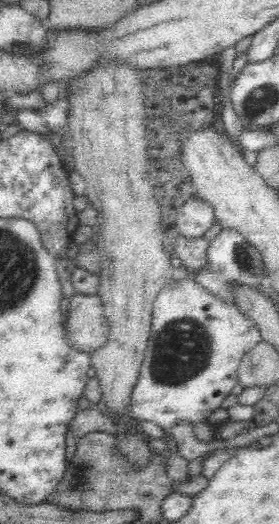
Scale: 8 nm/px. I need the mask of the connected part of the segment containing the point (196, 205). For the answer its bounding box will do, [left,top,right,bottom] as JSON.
[175,198,215,240]

